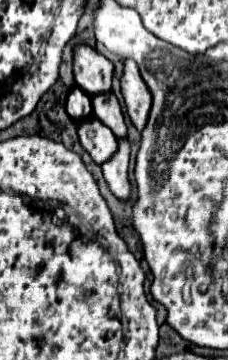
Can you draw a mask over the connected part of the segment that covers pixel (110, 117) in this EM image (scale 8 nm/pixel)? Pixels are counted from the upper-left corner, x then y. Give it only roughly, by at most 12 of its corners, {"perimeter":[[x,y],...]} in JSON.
{"perimeter":[[112,92],[94,96],[92,112],[126,138],[120,104]]}

